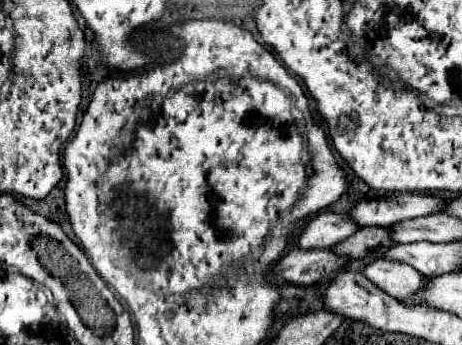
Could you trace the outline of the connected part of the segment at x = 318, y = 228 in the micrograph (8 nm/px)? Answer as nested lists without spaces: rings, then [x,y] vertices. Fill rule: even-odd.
[[[319,213],[313,217],[307,227],[303,229],[303,235],[299,237],[299,247],[303,249],[325,249],[335,247],[337,243],[351,237],[357,229],[361,229],[351,215],[339,215],[339,213]]]

